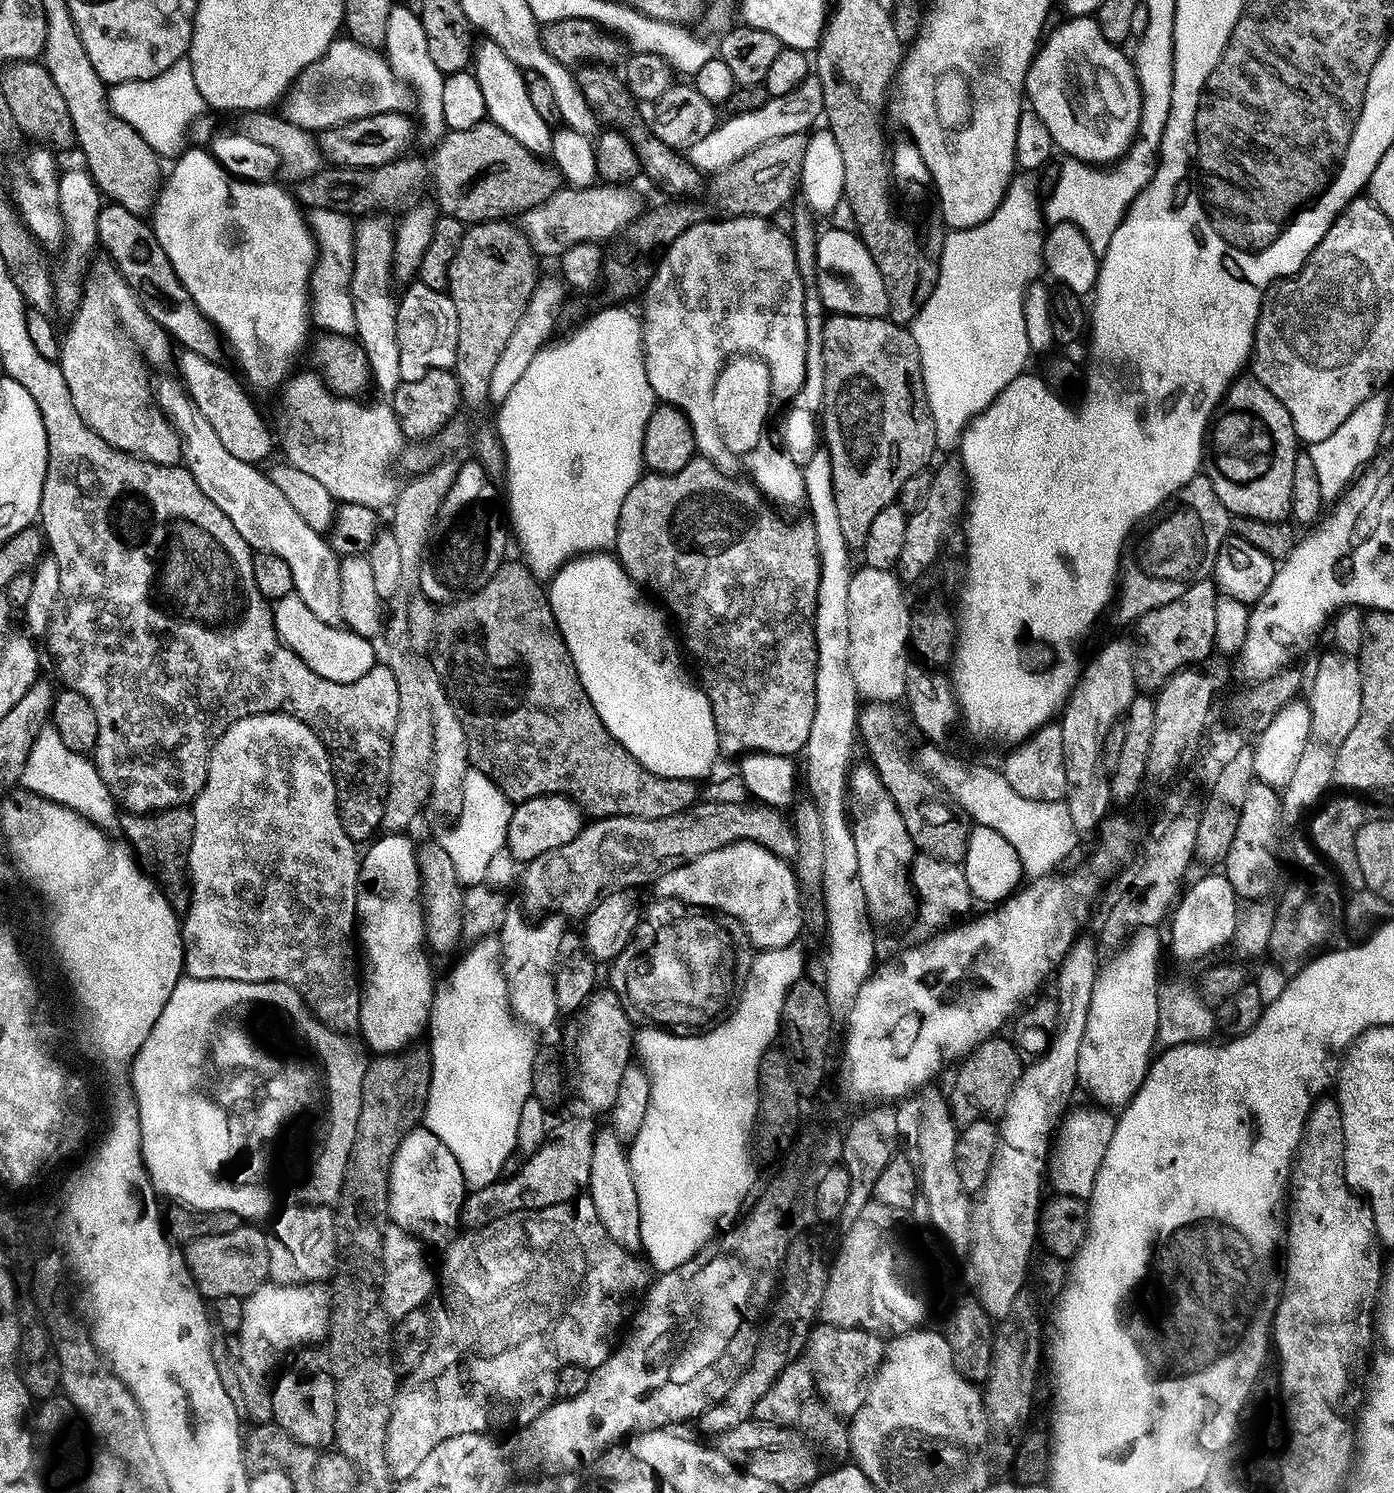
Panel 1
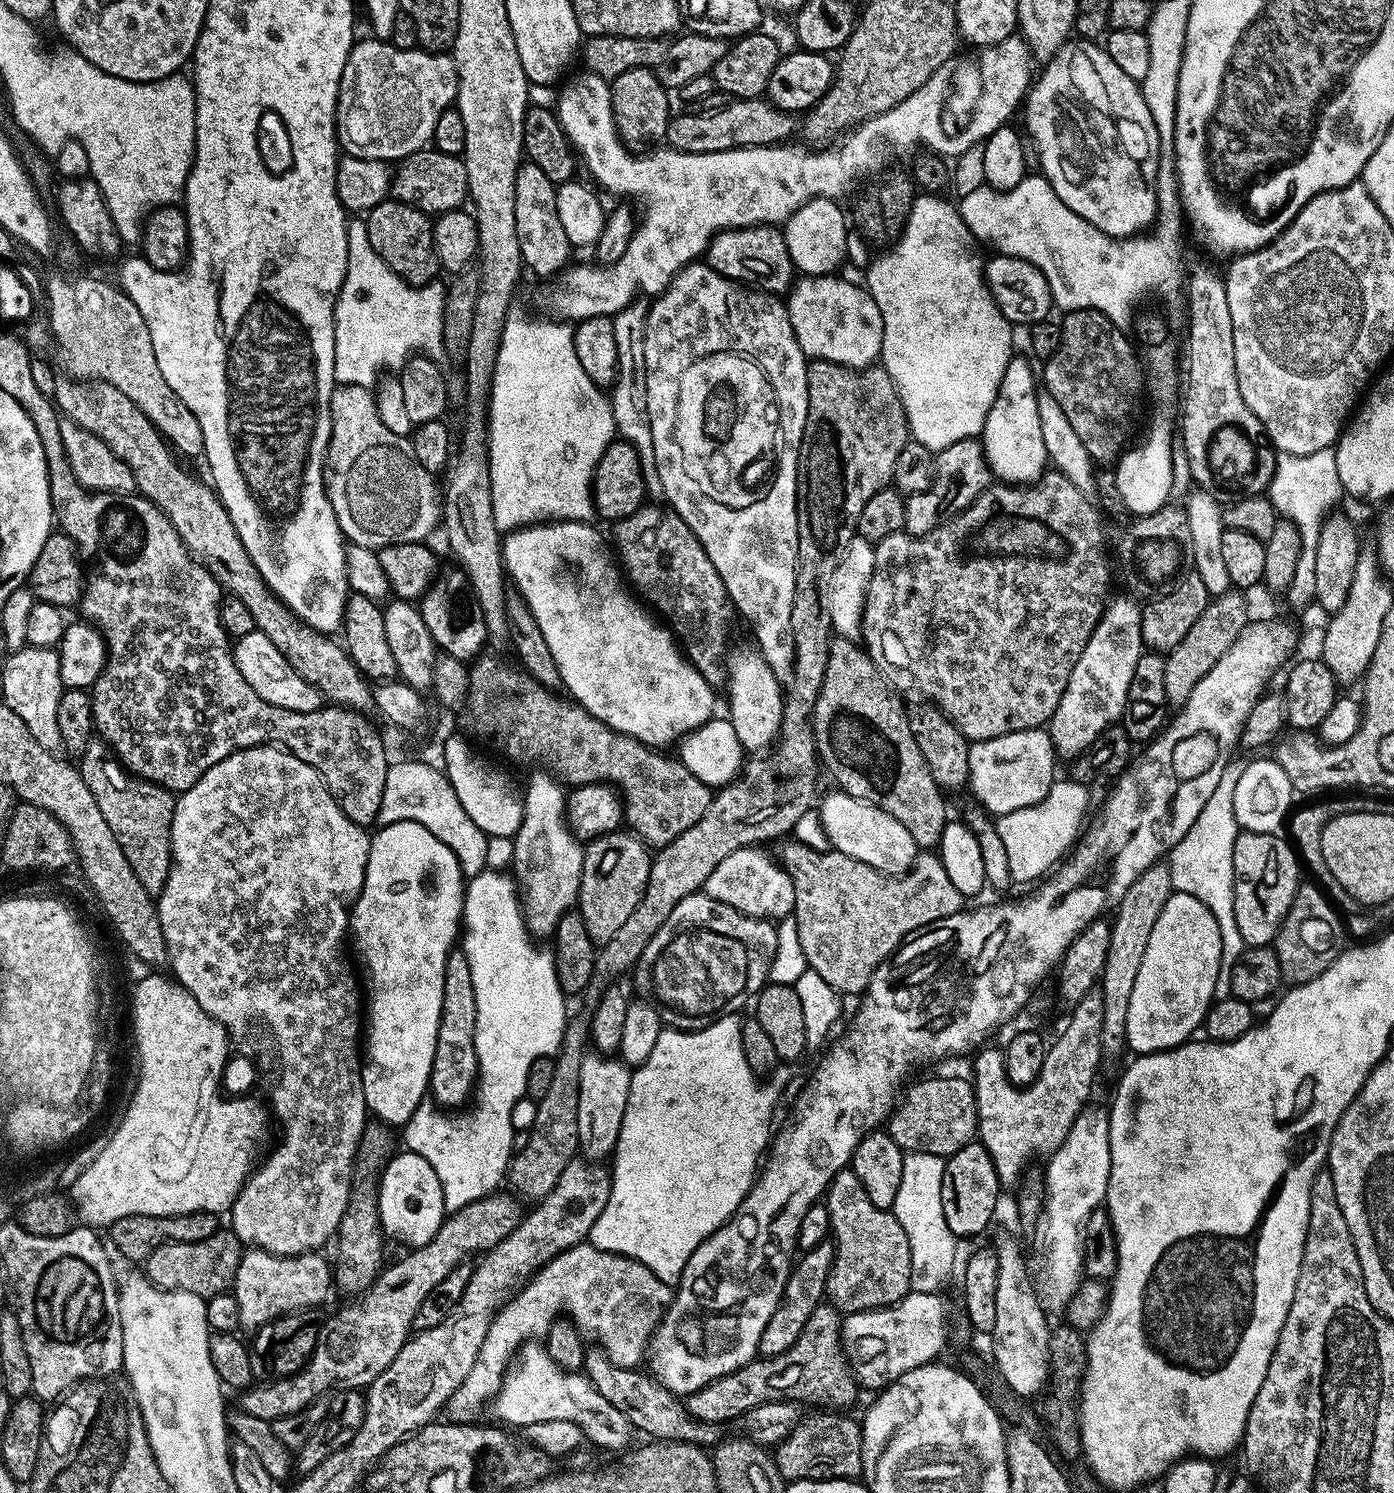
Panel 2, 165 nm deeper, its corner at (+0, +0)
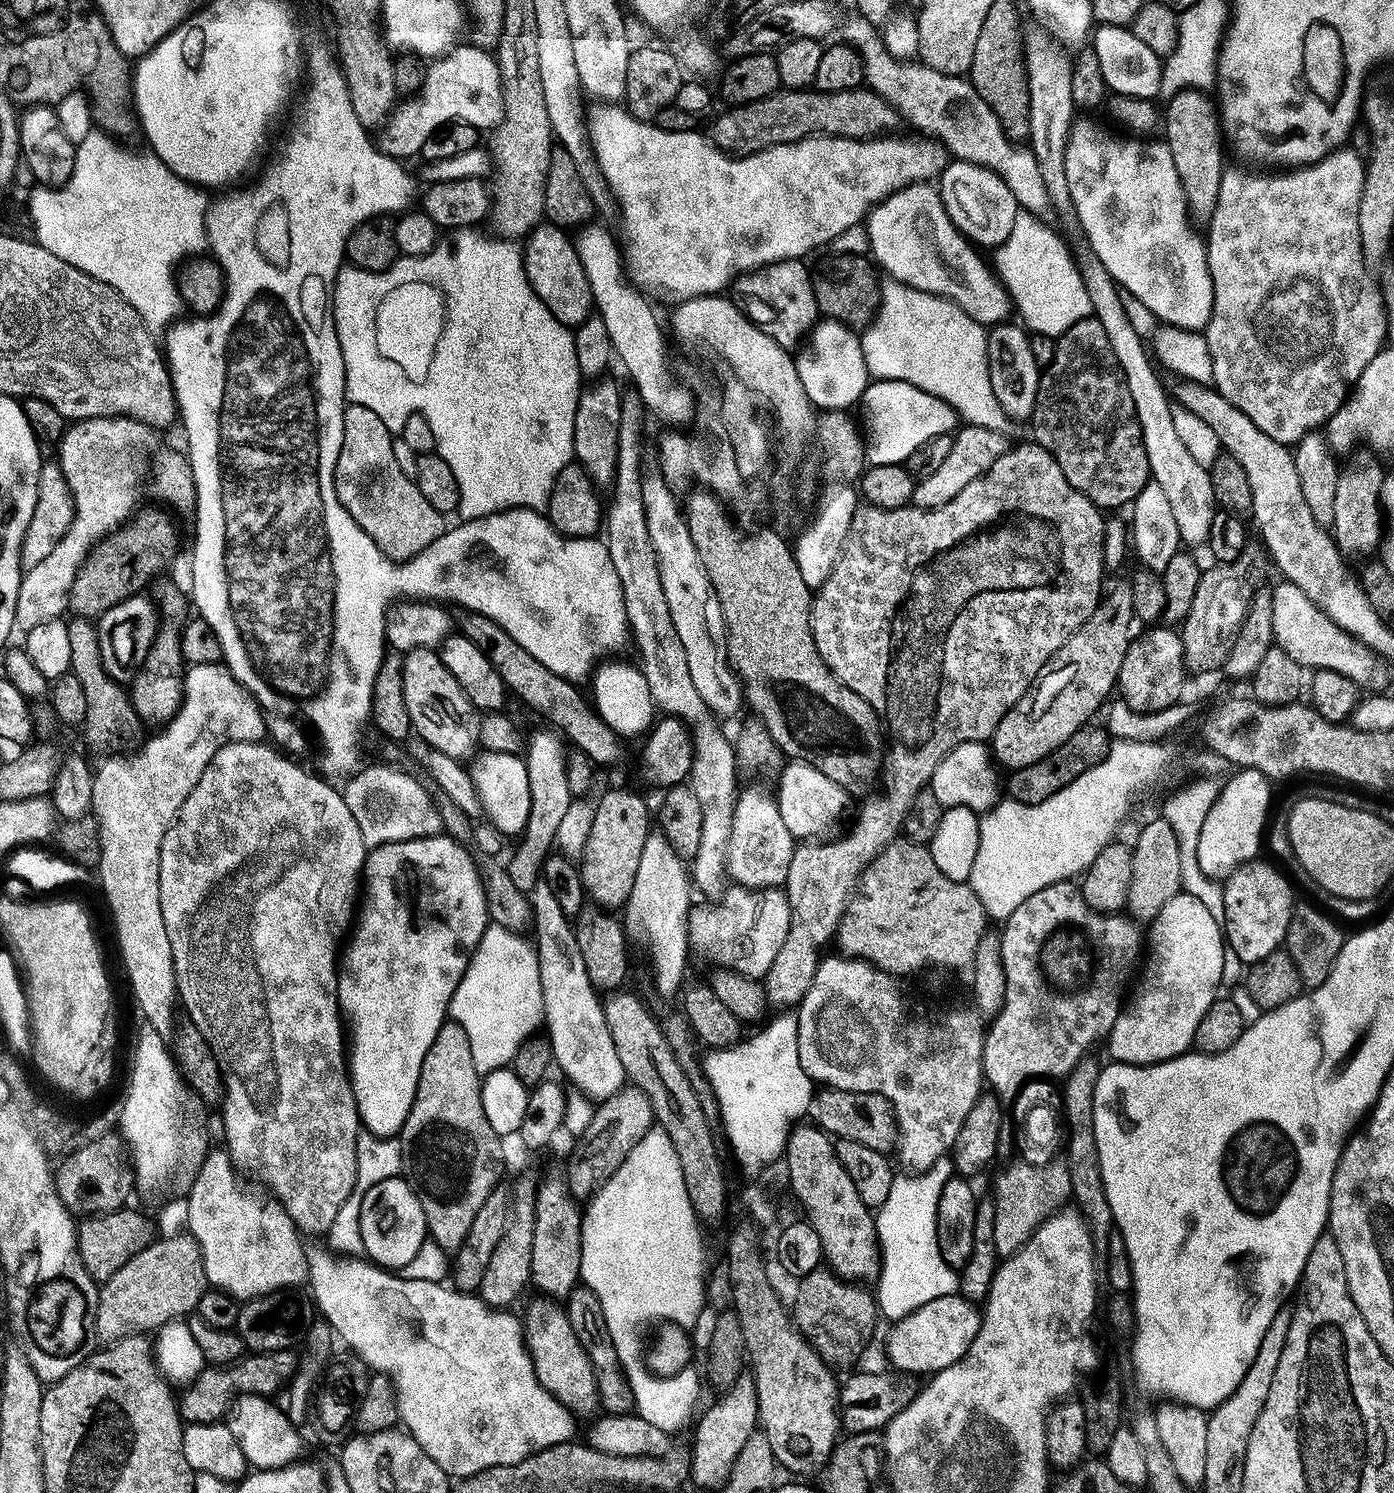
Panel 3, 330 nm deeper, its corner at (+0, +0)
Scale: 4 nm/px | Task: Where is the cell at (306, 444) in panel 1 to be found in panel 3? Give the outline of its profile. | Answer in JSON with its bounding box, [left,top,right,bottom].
[336,404,446,562]

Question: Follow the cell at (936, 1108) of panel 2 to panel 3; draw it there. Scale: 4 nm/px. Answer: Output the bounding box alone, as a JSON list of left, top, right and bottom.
[810,1086,898,1154]

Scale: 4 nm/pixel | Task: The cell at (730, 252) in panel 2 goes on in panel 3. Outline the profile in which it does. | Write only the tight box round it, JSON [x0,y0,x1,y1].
[730,259,818,350]

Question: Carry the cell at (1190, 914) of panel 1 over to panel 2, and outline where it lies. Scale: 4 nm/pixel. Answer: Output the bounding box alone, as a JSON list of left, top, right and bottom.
[1124,891,1222,1054]

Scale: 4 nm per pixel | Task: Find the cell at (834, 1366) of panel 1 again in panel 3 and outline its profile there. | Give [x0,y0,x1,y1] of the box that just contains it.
[888,1293,981,1374]

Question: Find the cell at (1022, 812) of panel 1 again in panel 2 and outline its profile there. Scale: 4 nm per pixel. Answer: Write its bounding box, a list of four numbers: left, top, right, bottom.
[995,778,1089,881]

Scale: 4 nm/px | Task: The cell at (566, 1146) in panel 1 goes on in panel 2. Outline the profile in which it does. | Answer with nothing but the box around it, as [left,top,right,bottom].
[239,1194,521,1422]

